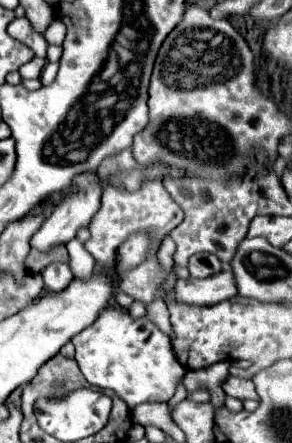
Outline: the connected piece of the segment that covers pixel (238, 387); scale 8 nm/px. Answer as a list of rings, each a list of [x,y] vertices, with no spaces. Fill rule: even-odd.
[[[232,376],[224,382],[224,392],[232,398],[238,398],[238,400],[248,400],[248,398],[258,398],[258,392],[256,392],[256,386],[252,380],[248,378],[238,378],[238,376]]]

